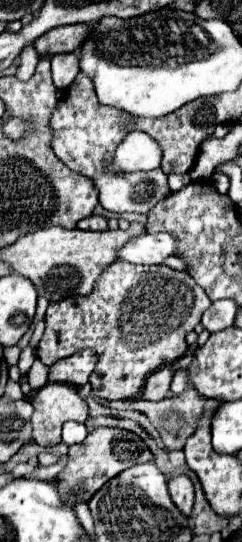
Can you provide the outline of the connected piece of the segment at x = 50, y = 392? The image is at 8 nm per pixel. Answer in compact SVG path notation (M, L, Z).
M47 383L33 397L33 441L41 447L61 443L61 427L65 421L85 423L87 403L79 397L77 389L61 383Z

